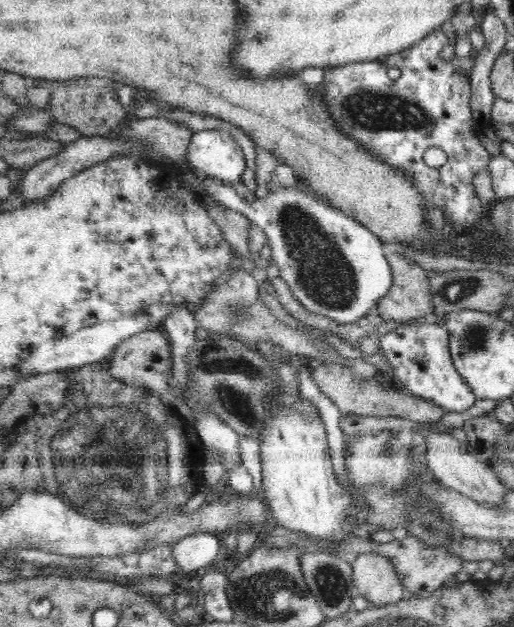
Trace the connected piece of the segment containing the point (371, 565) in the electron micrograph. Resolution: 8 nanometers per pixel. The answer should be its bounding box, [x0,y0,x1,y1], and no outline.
[351,553,407,605]

